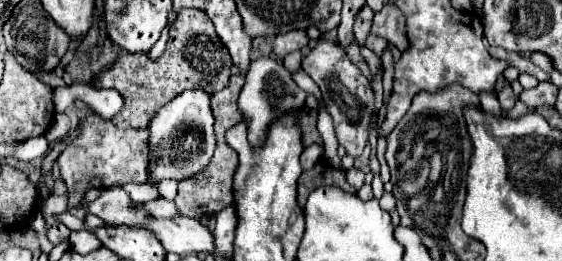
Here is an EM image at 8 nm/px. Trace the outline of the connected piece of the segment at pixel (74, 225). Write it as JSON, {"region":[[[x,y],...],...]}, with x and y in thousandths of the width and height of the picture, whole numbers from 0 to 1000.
{"region":[[[107,816],[107,847],[110,847],[125,885],[149,885],[149,877],[153,877],[149,854],[146,854],[142,839],[135,839],[132,824],[125,824],[125,816]]]}

